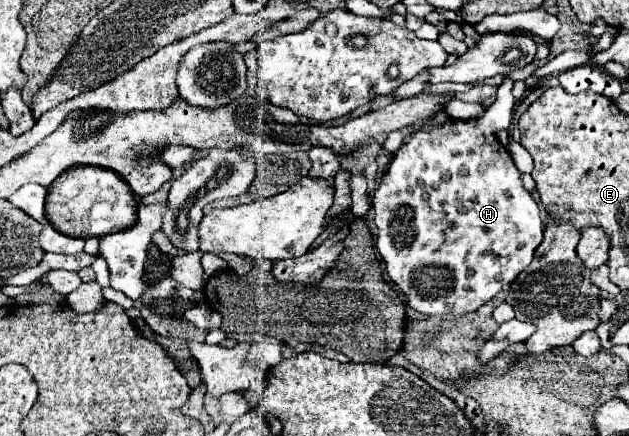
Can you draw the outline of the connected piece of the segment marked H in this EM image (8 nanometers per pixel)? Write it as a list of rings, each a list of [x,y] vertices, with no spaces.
[[[504,79],[502,85],[498,87],[498,97],[496,101],[486,109],[482,119],[476,119],[472,123],[444,123],[440,127],[436,127],[434,131],[418,131],[412,135],[412,139],[408,143],[404,143],[392,157],[392,163],[388,167],[388,171],[384,173],[384,177],[380,179],[378,189],[374,191],[372,197],[372,205],[376,211],[376,227],[378,227],[378,239],[376,239],[376,249],[382,257],[382,261],[386,263],[386,271],[390,275],[390,279],[398,285],[398,289],[402,291],[402,295],[406,297],[406,303],[416,309],[422,315],[440,315],[440,317],[462,317],[466,313],[476,311],[478,307],[482,307],[484,303],[488,303],[490,299],[494,299],[506,285],[510,285],[518,273],[522,273],[534,255],[534,249],[540,245],[542,241],[542,217],[540,217],[540,209],[536,199],[524,189],[522,181],[520,181],[520,173],[510,157],[510,153],[506,151],[504,145],[500,145],[498,141],[498,131],[508,129],[512,123],[512,113],[514,113],[514,97],[512,97],[512,87],[514,81],[512,79]]]

